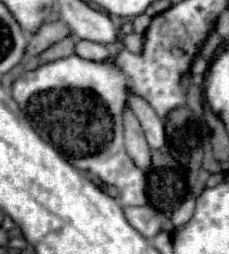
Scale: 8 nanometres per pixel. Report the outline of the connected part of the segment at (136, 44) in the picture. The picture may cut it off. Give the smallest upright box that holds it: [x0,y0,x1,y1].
[122,32,142,52]

